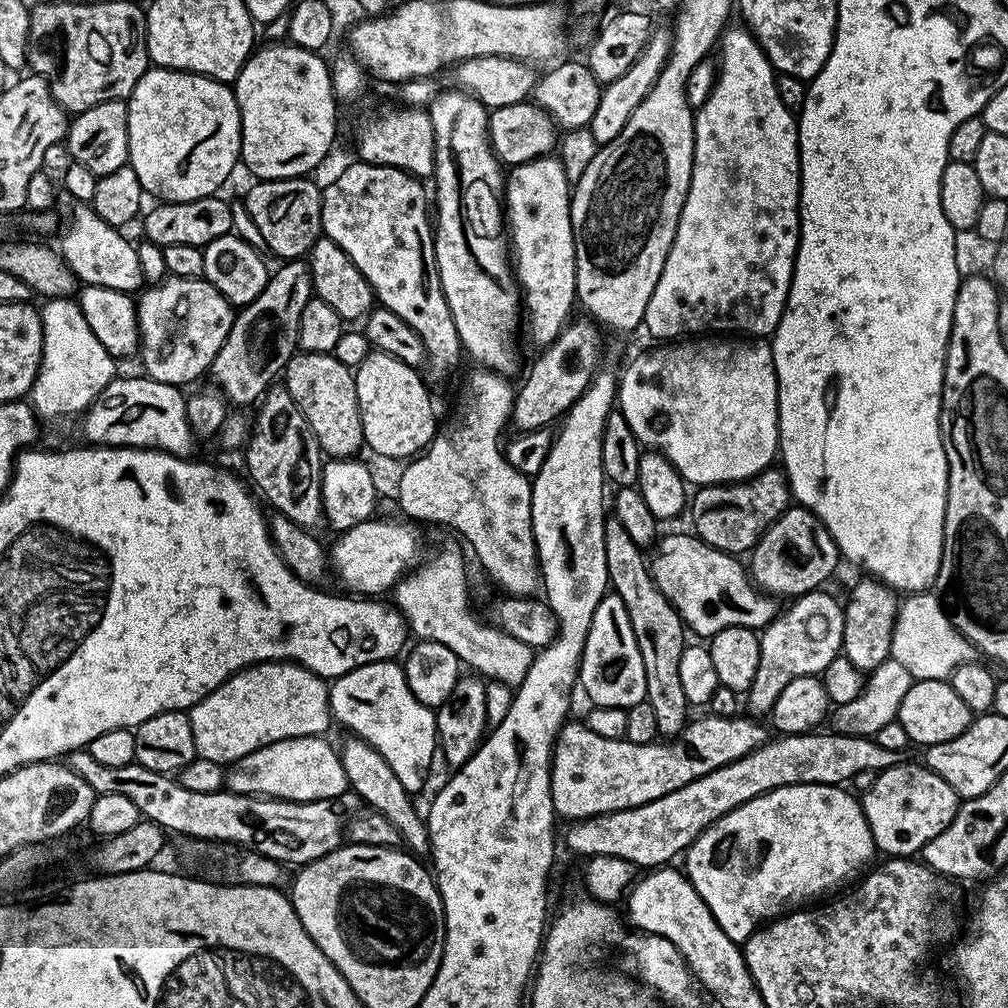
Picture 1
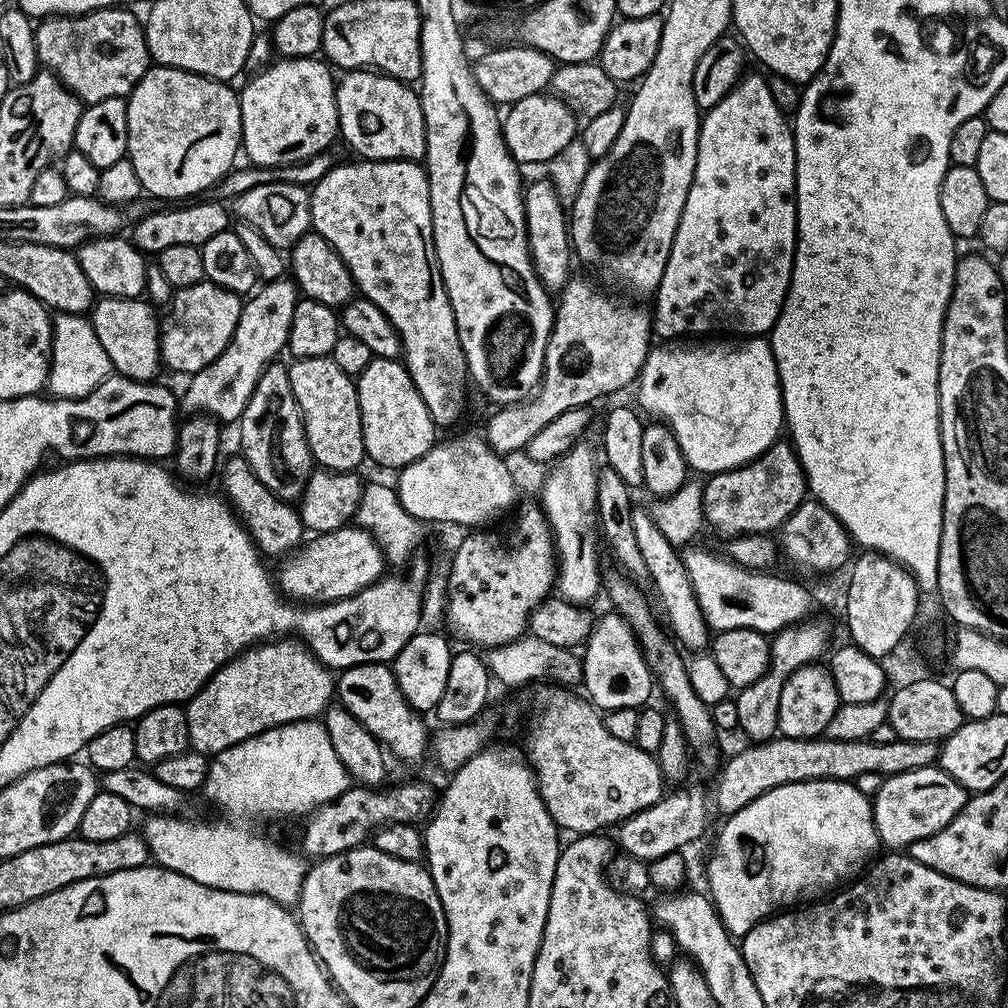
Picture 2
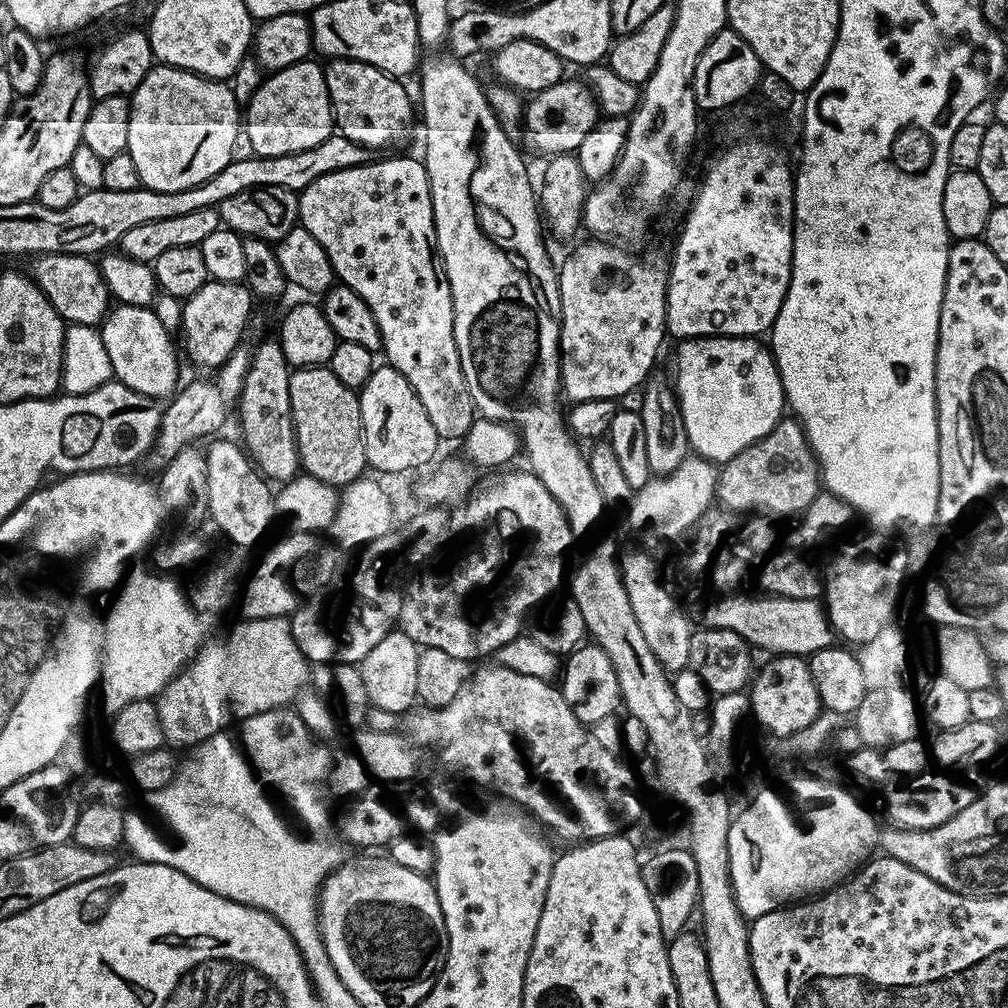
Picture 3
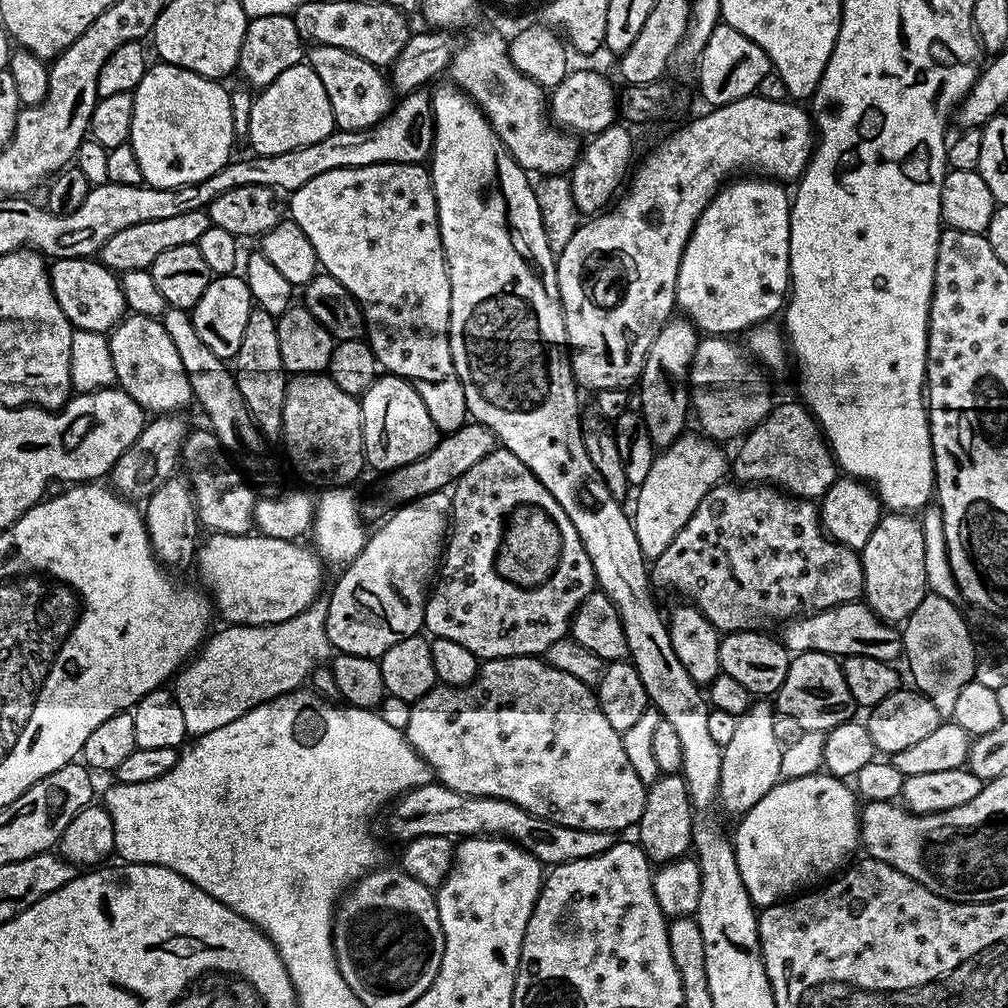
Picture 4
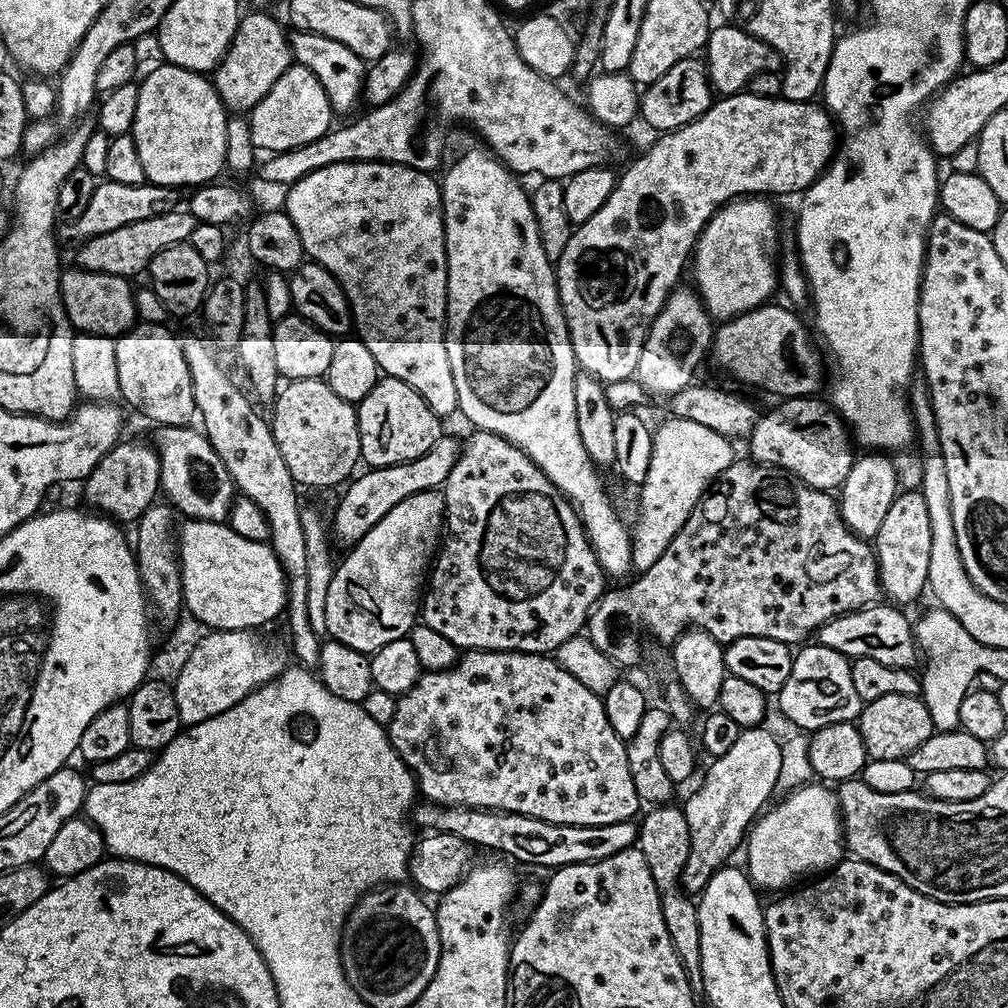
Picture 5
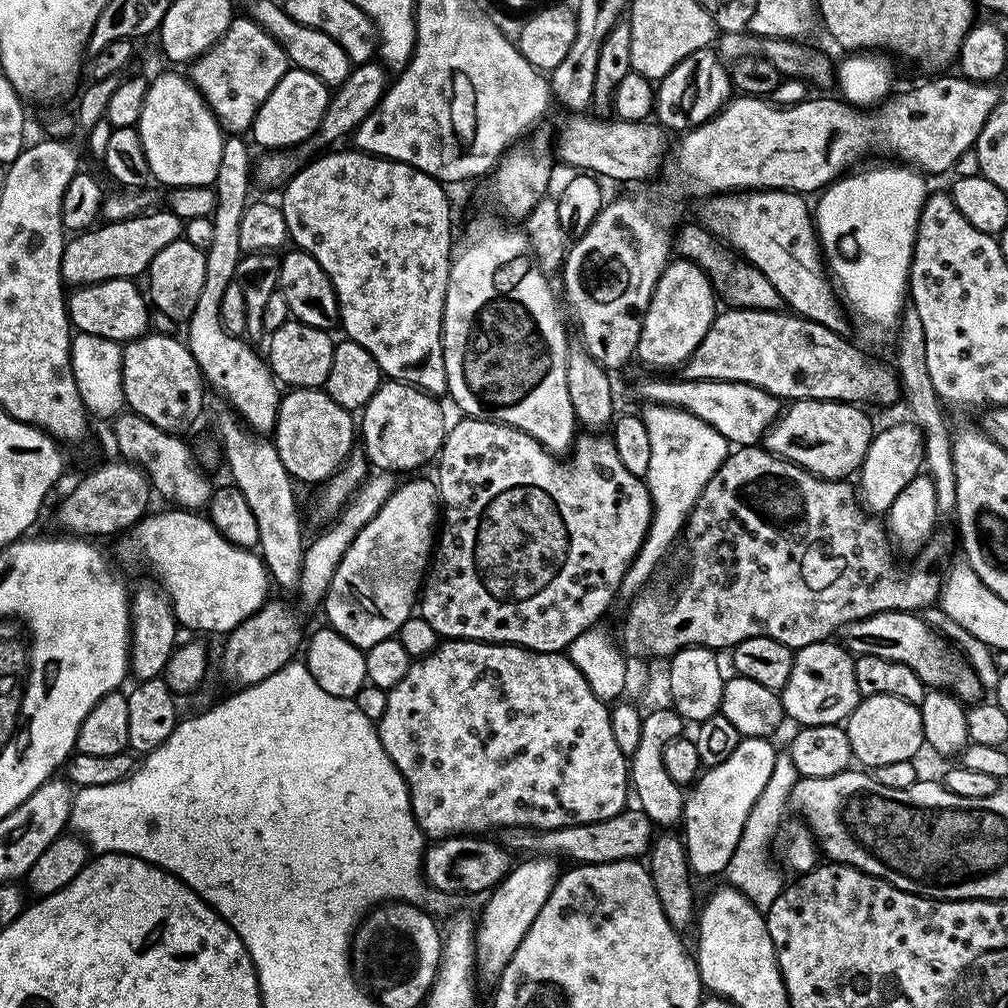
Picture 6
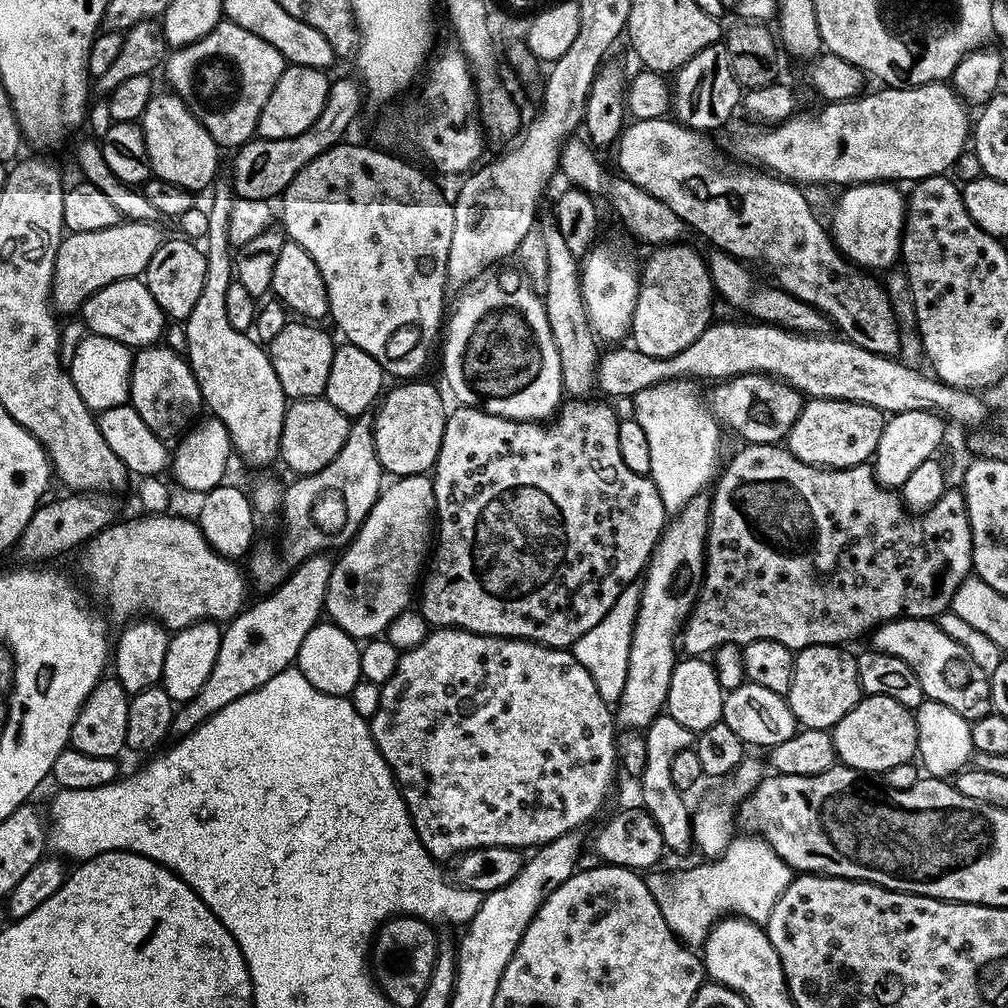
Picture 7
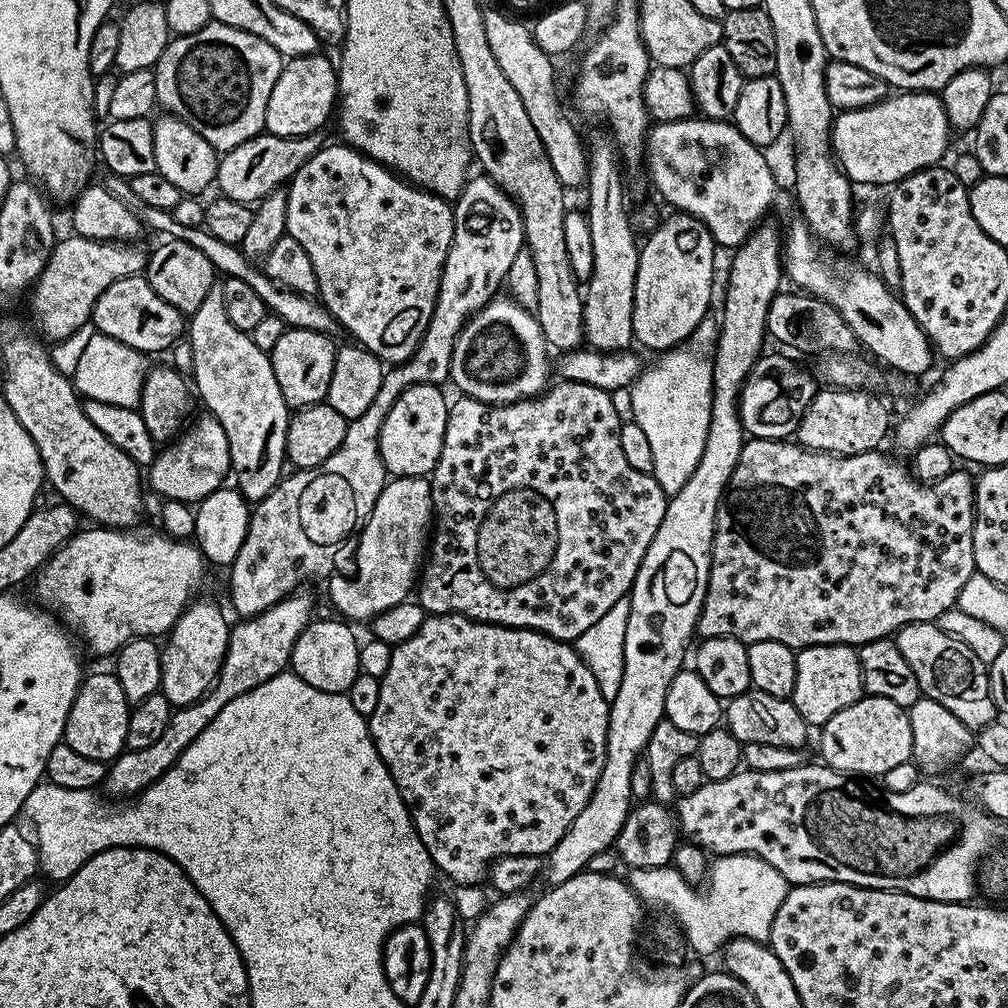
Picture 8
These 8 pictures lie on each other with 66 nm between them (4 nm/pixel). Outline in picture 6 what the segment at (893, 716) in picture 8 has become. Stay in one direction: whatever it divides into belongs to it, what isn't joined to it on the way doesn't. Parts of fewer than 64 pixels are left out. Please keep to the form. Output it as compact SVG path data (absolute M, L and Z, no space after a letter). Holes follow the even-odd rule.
M890 694L863 697L848 715L846 729L855 763L868 770L890 766L890 762L915 761L926 744L919 707Z

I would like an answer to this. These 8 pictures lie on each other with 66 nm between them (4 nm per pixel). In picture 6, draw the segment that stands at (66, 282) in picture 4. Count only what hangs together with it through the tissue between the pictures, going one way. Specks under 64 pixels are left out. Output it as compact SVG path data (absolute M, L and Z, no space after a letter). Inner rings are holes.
M135 279L107 280L77 287L67 297L68 318L77 333L85 332L98 338L127 342L139 340L150 328L150 304Z

